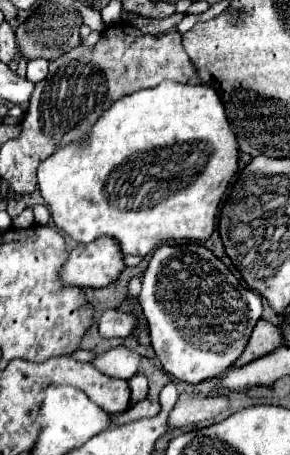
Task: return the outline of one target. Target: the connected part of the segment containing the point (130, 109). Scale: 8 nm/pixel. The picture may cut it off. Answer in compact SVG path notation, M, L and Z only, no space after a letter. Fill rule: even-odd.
M163 80L159 86L145 88L145 90L139 90L135 94L129 94L129 96L117 100L109 110L105 110L97 118L97 122L91 126L91 130L87 132L87 138L83 142L73 142L65 148L57 150L55 154L51 154L45 162L41 162L37 168L37 186L51 212L55 226L59 230L63 230L65 234L69 234L75 242L87 244L87 242L93 242L95 238L109 236L119 244L123 254L147 256L149 252L153 252L159 244L163 244L167 240L179 240L179 238L205 240L205 238L209 238L215 228L217 206L235 172L237 172L237 140L229 128L229 122L227 122L227 116L225 116L225 110L223 110L223 104L221 104L217 92L211 86L191 86L191 84Z

